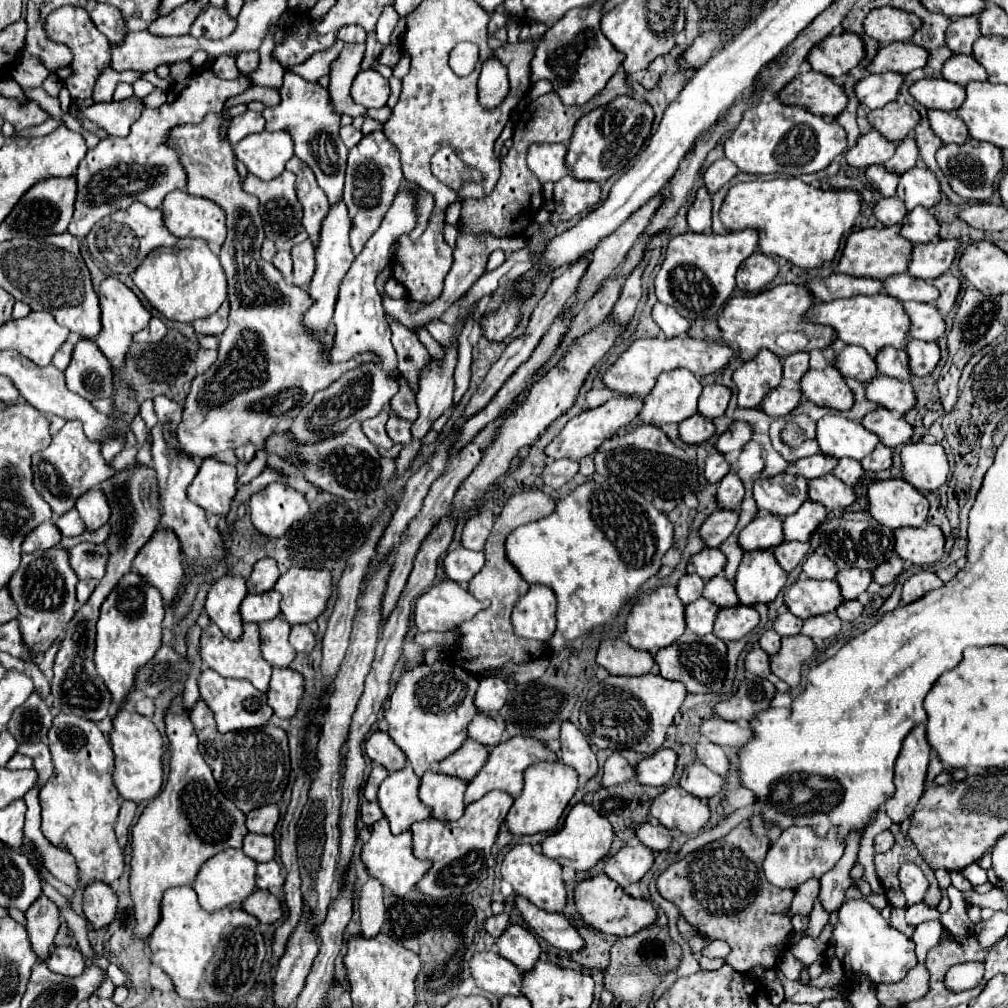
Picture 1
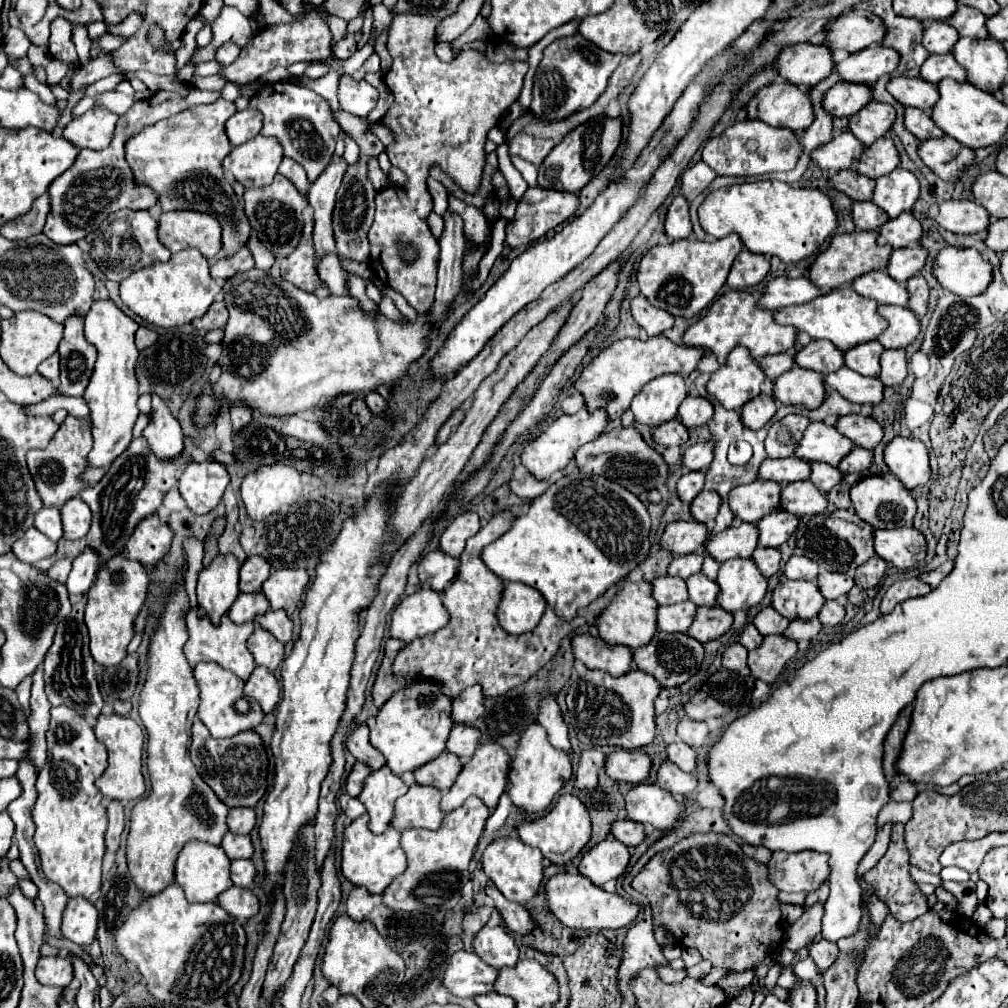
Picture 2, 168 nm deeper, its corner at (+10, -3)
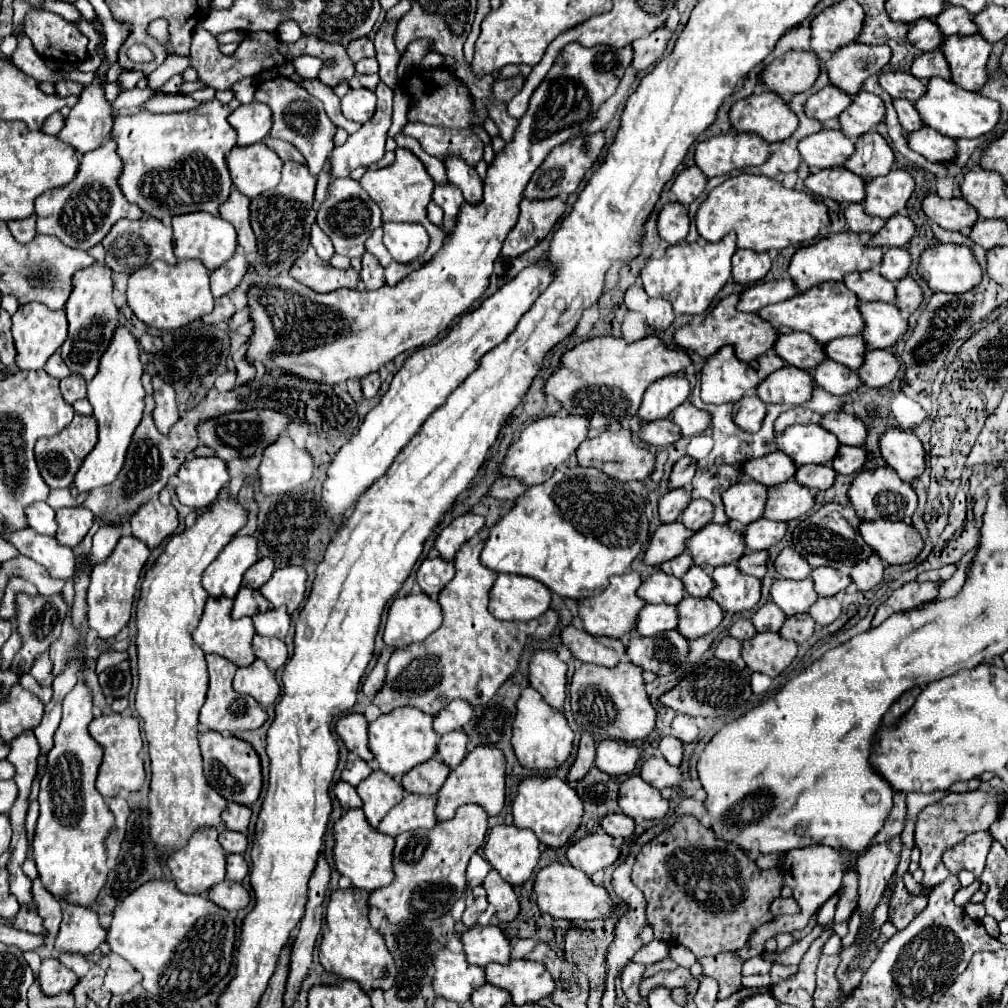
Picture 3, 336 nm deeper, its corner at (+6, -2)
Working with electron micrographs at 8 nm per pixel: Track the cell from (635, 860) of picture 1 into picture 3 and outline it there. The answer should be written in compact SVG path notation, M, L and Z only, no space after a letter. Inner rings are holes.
M588 833L582 839L574 841L566 851L568 861L576 869L582 869L586 875L592 875L612 865L618 855L620 845L606 833Z

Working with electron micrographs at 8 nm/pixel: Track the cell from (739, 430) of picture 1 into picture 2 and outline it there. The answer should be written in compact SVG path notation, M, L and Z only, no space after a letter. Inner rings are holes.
M712 440L688 446L684 452L684 460L682 460L684 468L686 470L706 470L712 462L712 446L714 446Z

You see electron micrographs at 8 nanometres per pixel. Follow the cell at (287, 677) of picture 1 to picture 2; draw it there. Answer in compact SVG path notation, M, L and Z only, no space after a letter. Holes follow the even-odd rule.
M256 666L256 670L244 686L244 694L258 700L264 714L270 714L280 702L280 682L268 668Z

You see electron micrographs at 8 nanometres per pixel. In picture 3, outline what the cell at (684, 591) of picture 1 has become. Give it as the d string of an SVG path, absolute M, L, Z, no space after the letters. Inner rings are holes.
M662 571L650 575L644 579L644 583L638 589L638 595L646 603L666 603L666 605L676 605L684 597L684 585L680 579L666 575Z

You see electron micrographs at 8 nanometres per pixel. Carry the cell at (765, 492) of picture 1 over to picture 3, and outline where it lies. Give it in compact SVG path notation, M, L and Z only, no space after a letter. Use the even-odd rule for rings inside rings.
M738 481L736 485L732 485L722 493L724 511L730 519L748 525L758 517L762 517L766 497L768 497L768 489L764 485L756 481Z

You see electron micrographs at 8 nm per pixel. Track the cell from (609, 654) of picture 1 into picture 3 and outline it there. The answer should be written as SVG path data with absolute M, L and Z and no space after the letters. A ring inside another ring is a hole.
M572 625L564 627L560 631L560 637L562 643L572 651L572 655L582 663L614 667L626 653L626 647L618 639L592 637L584 629L576 629Z

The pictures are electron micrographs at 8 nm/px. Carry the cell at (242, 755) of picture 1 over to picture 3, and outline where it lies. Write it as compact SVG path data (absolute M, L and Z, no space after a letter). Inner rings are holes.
M216 731L200 733L200 749L204 757L204 775L208 785L220 793L226 801L234 801L240 805L252 805L262 789L262 773L260 759L250 743L236 739L232 735L222 735Z

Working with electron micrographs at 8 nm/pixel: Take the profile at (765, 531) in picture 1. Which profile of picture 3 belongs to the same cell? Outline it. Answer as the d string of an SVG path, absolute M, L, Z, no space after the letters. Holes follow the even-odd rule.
M706 525L686 541L686 551L696 565L718 567L736 563L744 555L744 539L740 531L732 531L728 525Z

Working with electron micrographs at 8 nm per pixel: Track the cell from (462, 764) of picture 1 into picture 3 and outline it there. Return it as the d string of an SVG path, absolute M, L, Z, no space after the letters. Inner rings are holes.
M430 759L428 763L420 763L414 769L410 769L402 777L400 785L406 793L434 797L442 787L442 781L446 781L448 773L450 769L444 763L440 763L438 759Z

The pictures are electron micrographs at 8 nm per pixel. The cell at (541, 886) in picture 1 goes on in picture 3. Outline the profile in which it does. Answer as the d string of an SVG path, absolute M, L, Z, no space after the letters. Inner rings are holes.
M496 825L490 829L484 855L504 881L510 885L522 885L538 865L540 841L530 829Z

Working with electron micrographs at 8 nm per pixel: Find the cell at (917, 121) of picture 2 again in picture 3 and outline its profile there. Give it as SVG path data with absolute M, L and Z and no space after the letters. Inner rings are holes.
M896 99L896 101L894 101L894 109L896 109L898 121L900 121L900 125L902 125L902 129L904 129L906 133L912 133L912 131L916 131L916 129L922 127L920 115L916 113L916 109L914 109L914 105L912 105L910 101Z

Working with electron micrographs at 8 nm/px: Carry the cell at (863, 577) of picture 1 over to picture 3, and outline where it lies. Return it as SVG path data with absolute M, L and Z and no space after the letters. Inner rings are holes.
M828 567L812 569L810 577L812 577L814 589L820 597L832 597L832 595L844 591L852 583L852 579L846 573L840 573L836 569L828 569Z

